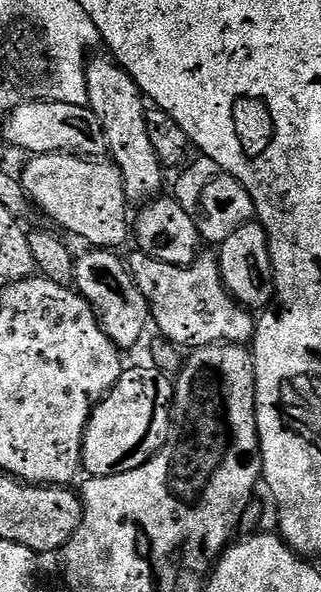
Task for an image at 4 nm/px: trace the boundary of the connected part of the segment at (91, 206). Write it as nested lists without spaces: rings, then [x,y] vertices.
[[[36,154],[30,161],[21,173],[25,192],[61,229],[84,238],[91,248],[119,248],[127,234],[129,238],[129,203],[114,162],[80,158],[77,154]]]

